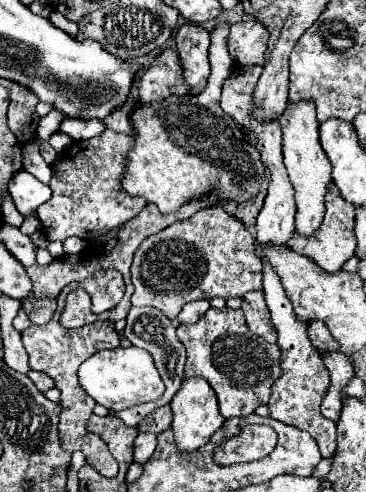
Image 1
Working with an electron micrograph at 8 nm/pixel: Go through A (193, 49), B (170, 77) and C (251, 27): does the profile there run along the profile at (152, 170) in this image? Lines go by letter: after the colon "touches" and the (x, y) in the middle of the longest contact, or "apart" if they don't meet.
A: touches (209, 67)
B: touches (163, 99)
C: touches (228, 47)

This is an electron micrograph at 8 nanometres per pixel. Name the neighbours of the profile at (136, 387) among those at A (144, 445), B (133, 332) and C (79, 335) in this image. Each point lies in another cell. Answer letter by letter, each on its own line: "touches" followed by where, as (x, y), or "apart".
A: apart
B: touches (156, 369)
C: touches (80, 365)

